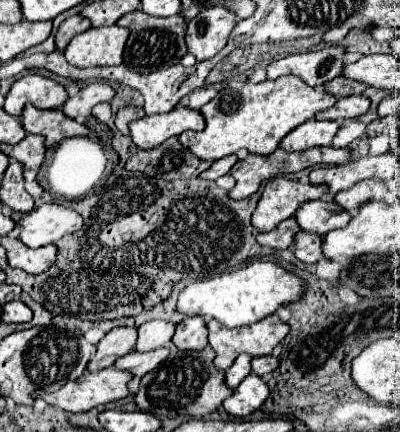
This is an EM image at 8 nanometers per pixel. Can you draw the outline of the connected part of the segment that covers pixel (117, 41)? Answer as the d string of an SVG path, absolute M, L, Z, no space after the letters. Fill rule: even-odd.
M119 25L91 27L89 31L73 37L65 49L65 59L75 67L103 67L119 65L129 31Z

